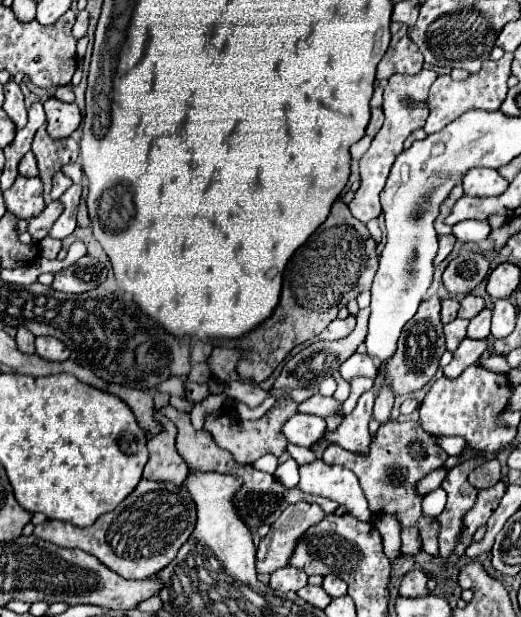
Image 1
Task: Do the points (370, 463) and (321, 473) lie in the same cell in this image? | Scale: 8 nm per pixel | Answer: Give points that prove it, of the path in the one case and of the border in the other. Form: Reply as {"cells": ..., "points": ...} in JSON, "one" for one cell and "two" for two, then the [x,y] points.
{"cells":"two","points":[[322,459],[327,464],[339,465],[351,470],[354,477],[358,478],[361,490],[363,490],[363,494],[369,504]]}

